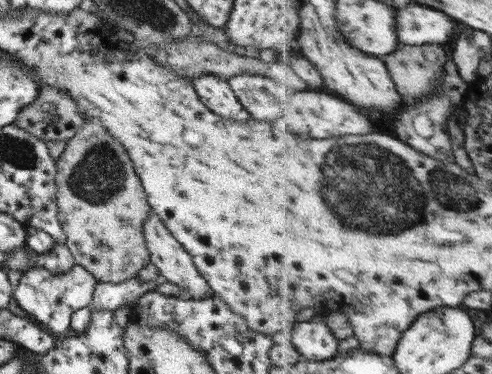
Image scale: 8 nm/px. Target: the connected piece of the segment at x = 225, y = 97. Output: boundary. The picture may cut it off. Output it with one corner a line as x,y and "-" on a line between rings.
201,75
191,78
191,82
199,101
210,111
216,111
216,115
236,121
248,119
248,113
240,107
226,79

